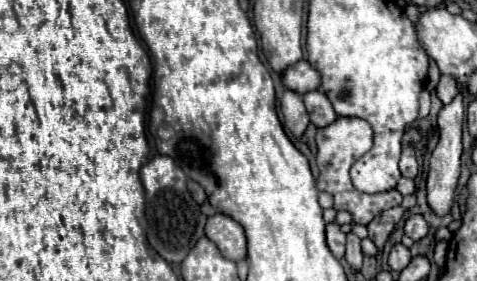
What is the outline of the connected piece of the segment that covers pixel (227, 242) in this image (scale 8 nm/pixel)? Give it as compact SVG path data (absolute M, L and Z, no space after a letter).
M217 213L209 217L205 225L205 235L219 247L223 257L231 261L241 261L247 257L247 237L245 229L229 215Z

